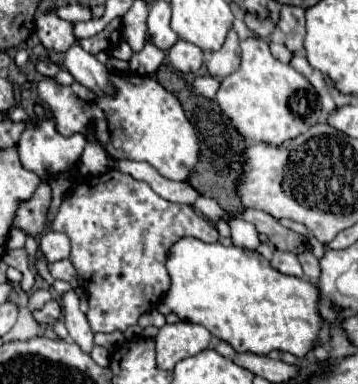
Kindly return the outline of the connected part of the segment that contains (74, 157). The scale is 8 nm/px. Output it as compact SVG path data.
M36 104L34 106L34 112L36 112L36 126L28 126L22 136L20 136L20 142L18 142L18 154L20 154L20 162L26 170L38 174L42 180L48 180L50 174L64 174L64 172L70 172L78 166L80 162L80 156L82 156L82 150L86 146L86 138L84 134L72 134L72 136L62 136L56 128L56 122L54 118L46 118L44 114L44 106L42 104Z

